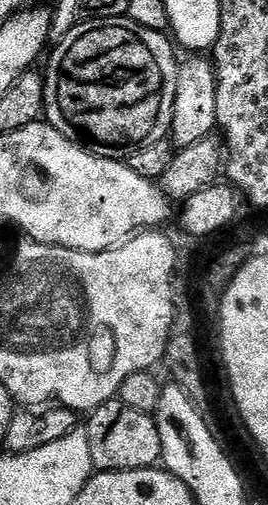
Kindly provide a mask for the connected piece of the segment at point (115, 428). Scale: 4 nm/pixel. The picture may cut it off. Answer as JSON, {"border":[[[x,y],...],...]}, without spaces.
{"border":[[[114,399],[92,410],[88,417],[87,432],[94,470],[118,473],[132,469],[152,469],[161,461],[159,427],[150,414],[135,411],[135,407],[127,407],[127,403]]]}

